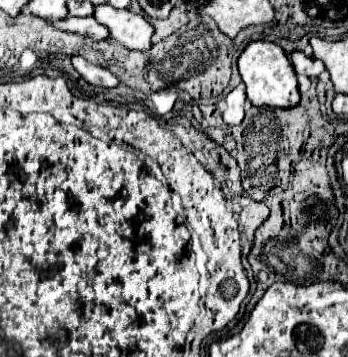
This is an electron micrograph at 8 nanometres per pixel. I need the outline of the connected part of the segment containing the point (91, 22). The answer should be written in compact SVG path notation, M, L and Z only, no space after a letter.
M68 16L66 20L58 20L58 22L52 22L52 24L56 28L60 28L60 30L76 32L76 34L88 36L92 40L108 40L110 38L108 28L104 28L94 16L90 16L90 18L74 18L74 16Z

